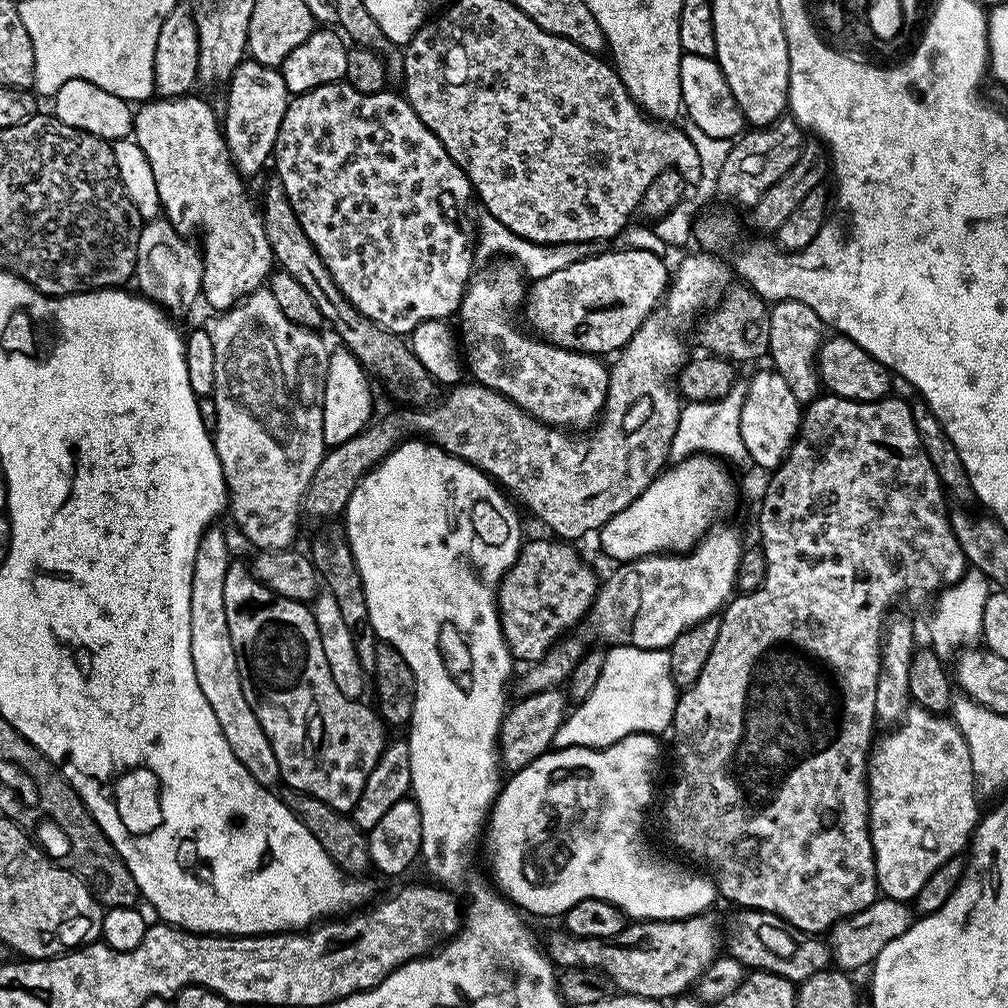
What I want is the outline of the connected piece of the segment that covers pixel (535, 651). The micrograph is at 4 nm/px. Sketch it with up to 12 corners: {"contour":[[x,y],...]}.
{"contour":[[532,540],[496,608],[517,661],[542,659],[596,600],[592,568]]}

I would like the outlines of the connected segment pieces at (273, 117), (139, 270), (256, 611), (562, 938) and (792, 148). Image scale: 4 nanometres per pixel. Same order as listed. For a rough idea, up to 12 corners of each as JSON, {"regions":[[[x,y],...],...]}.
{"regions":[[[245,58],[227,81],[222,131],[236,171],[273,159],[290,93]],[[162,216],[140,229],[139,293],[171,315],[201,297],[204,262]],[[229,563],[224,601],[280,780],[351,813],[386,743],[308,604]],[[712,914],[629,923],[608,940],[557,930],[561,969],[667,1002],[716,961]],[[790,116],[732,143],[715,189],[752,207],[796,164]]]}

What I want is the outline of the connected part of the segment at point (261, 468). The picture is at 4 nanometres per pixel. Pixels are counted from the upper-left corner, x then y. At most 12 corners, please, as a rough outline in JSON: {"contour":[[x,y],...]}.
{"contour":[[238,300],[214,342],[230,513],[292,548],[322,462],[329,346]]}

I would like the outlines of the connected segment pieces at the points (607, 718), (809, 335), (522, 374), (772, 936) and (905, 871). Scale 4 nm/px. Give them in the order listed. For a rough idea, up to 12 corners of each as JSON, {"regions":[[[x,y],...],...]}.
{"regions":[[[667,650],[604,652],[556,748],[667,733],[678,689]],[[806,302],[771,305],[767,355],[801,406],[822,385],[822,321]],[[513,261],[469,279],[458,340],[471,379],[561,430],[588,430],[608,368],[508,321]],[[744,910],[726,952],[793,982],[829,971],[827,939]],[[912,706],[868,758],[879,891],[912,902],[982,812],[955,720]]]}

